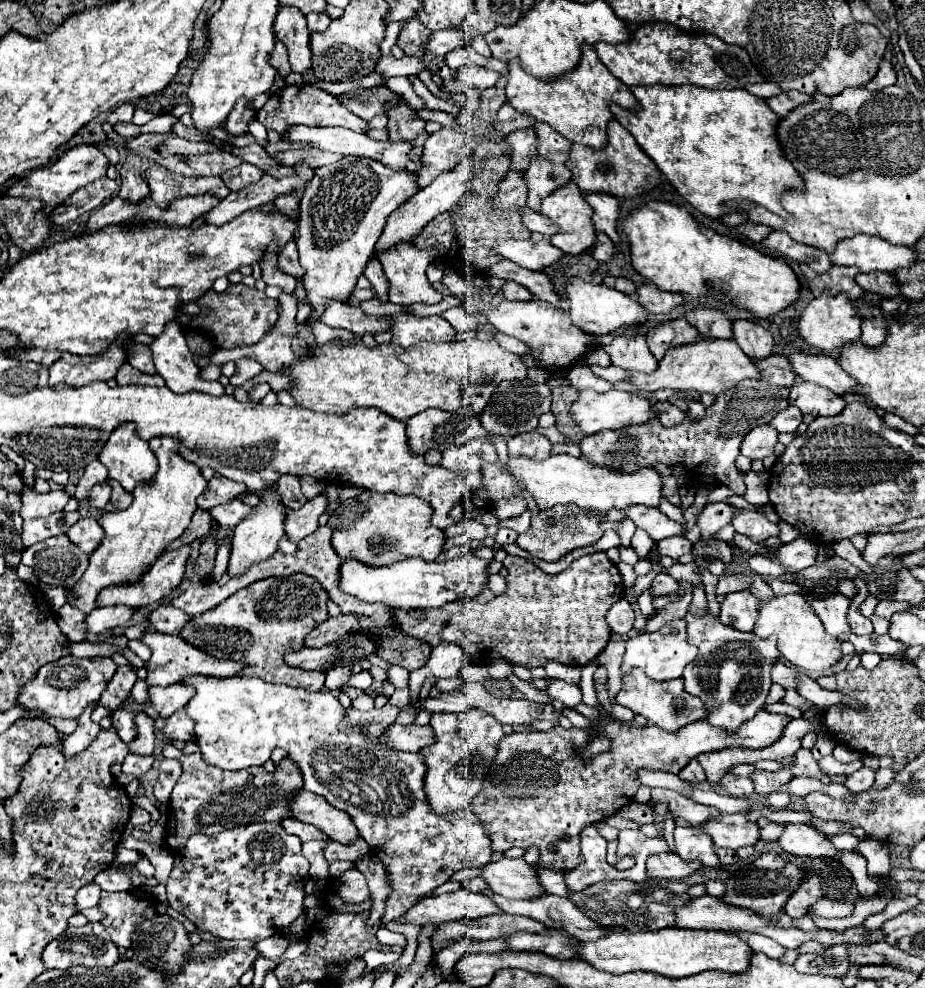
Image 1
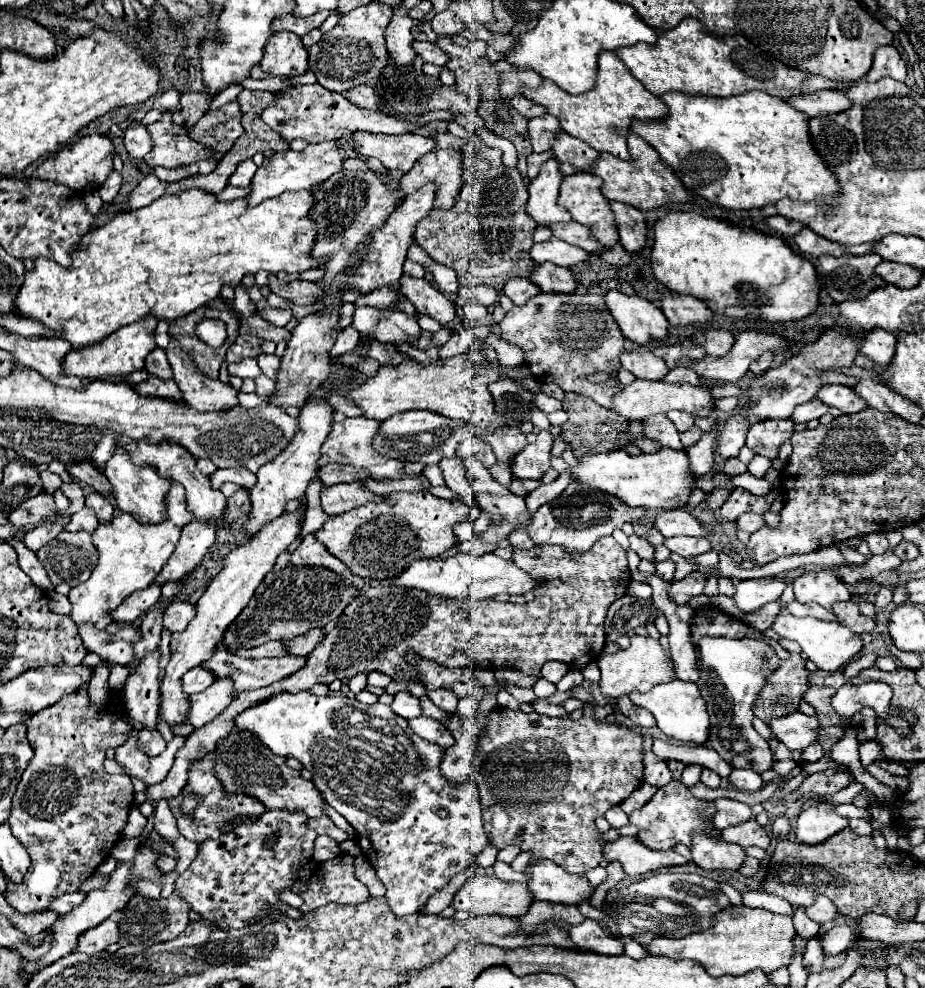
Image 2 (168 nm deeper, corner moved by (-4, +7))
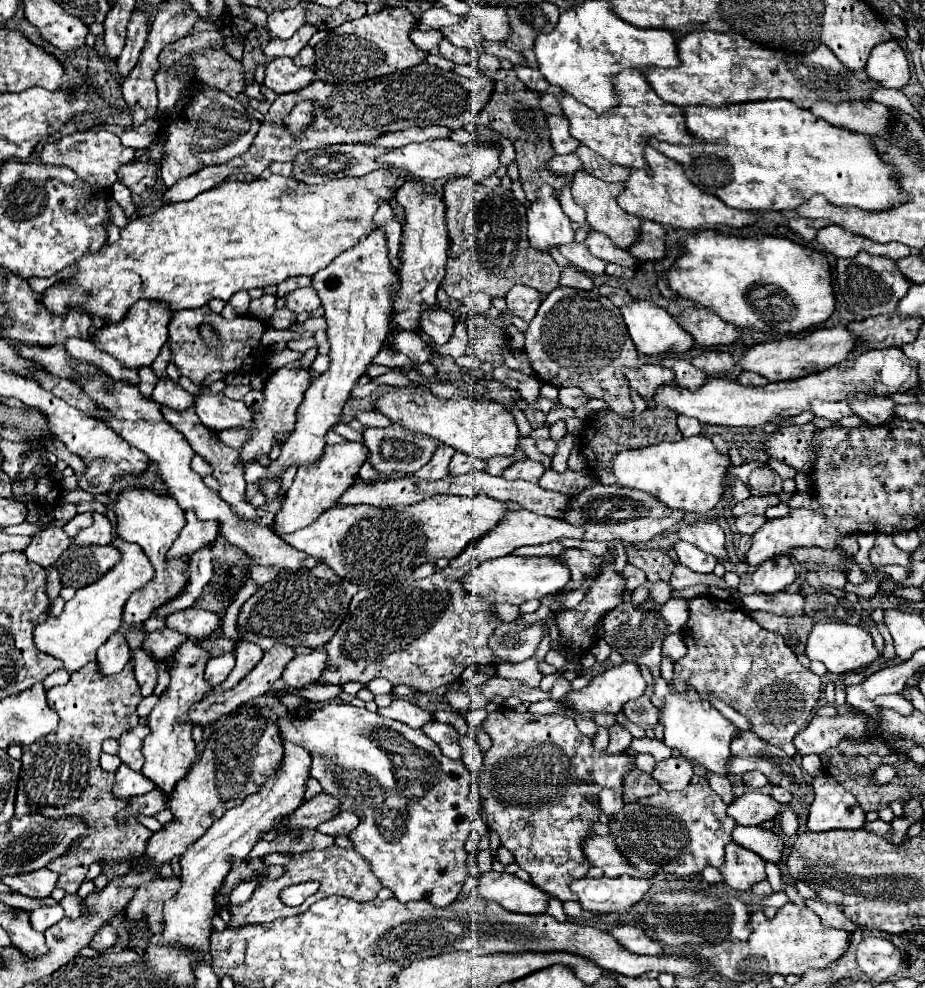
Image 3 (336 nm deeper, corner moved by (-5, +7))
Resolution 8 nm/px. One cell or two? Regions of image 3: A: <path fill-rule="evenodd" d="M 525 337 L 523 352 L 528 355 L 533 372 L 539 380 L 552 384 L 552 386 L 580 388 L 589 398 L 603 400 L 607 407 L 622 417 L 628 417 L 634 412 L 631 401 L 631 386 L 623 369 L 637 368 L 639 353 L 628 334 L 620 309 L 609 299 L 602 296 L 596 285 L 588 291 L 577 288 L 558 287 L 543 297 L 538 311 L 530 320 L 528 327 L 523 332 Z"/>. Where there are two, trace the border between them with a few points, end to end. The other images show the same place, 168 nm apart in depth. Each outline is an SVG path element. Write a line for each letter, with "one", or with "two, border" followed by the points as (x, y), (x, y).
A: one

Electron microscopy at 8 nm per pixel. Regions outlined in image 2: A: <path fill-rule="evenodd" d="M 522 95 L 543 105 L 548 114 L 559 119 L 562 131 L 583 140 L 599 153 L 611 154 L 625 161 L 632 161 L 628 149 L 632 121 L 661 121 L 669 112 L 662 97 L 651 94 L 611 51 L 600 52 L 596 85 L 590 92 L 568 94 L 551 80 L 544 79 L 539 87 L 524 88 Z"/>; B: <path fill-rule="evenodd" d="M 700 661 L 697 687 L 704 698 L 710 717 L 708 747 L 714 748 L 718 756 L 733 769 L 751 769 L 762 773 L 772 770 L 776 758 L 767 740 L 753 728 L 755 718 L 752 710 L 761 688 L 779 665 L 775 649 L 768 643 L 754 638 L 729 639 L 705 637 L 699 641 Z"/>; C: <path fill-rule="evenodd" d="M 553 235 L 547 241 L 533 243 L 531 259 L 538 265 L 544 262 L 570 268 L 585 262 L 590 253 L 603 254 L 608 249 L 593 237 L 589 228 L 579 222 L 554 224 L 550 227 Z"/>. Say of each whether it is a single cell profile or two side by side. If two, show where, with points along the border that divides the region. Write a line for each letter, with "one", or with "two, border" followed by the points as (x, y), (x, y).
A: one
B: one
C: two, border (552, 236), (554, 235), (590, 252)

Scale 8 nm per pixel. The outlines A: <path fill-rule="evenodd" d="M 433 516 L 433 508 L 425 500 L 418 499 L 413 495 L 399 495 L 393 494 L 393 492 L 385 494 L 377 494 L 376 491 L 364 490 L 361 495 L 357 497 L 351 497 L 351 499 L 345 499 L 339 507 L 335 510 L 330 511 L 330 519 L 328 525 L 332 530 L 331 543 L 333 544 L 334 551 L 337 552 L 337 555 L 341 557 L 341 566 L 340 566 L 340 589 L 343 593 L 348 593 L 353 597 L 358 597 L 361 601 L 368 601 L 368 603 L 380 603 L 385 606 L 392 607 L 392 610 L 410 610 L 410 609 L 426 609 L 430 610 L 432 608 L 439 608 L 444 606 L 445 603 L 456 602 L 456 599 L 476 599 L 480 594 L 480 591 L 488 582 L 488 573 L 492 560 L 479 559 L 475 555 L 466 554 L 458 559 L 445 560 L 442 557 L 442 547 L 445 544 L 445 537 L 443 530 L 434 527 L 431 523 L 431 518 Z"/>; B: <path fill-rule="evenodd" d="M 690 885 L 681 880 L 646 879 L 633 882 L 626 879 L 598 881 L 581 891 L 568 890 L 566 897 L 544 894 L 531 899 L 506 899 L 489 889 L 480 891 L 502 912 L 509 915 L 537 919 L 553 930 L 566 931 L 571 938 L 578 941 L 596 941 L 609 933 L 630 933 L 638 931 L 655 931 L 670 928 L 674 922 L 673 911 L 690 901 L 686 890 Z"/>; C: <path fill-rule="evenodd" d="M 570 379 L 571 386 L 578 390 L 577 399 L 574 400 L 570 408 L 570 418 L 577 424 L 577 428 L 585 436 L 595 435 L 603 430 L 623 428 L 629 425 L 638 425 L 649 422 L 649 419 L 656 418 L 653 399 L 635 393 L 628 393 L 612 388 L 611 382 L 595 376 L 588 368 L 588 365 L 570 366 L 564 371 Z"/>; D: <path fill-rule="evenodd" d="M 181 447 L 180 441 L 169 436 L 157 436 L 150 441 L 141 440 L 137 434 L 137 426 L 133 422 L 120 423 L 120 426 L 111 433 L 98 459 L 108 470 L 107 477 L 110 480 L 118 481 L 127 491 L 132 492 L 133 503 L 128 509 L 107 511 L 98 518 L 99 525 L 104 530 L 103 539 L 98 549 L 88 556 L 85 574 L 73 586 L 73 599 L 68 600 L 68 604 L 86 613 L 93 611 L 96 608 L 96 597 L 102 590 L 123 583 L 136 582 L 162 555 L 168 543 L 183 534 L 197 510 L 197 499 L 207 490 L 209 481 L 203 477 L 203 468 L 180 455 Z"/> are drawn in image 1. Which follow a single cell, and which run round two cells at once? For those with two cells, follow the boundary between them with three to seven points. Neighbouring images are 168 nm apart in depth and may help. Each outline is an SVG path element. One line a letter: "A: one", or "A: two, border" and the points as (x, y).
A: two, border (441, 558), (427, 561), (413, 556), (381, 566), (367, 565), (352, 557), (341, 560)
B: two, border (566, 895), (590, 918), (605, 925), (622, 923), (630, 931)
C: two, border (612, 388), (604, 392), (596, 392), (592, 389), (578, 390)
D: two, border (148, 441), (148, 446), (157, 461), (156, 471), (148, 481), (140, 483), (132, 492)

